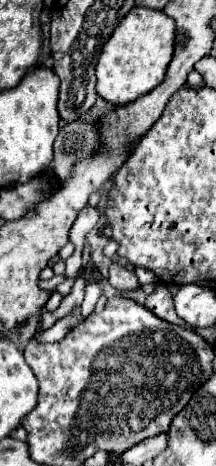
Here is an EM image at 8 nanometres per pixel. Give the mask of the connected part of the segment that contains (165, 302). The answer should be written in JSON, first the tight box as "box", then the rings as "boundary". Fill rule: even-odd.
{"box":[144,284,184,326],"boundary":[[[156,284],[154,292],[146,296],[146,304],[144,304],[152,314],[156,314],[158,318],[170,322],[170,324],[178,324],[184,326],[184,320],[180,320],[180,316],[176,316],[174,308],[172,308],[172,294],[168,290],[168,286],[164,284]]]}

